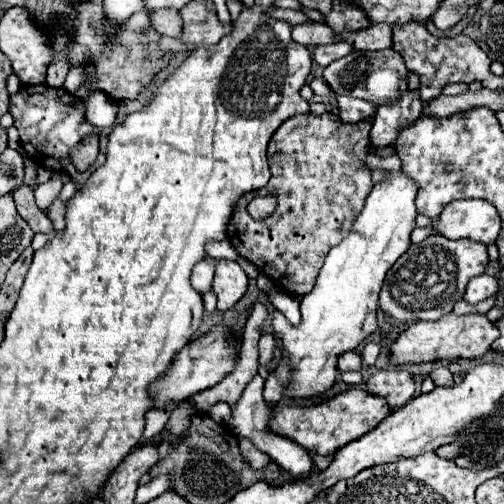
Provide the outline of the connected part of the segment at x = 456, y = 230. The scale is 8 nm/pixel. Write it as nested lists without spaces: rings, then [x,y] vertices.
[[[457,200],[447,204],[437,220],[435,232],[459,240],[469,238],[483,244],[493,244],[501,230],[501,216],[487,200]]]

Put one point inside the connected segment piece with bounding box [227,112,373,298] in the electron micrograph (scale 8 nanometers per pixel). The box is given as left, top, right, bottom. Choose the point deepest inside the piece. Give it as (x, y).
(317, 173)

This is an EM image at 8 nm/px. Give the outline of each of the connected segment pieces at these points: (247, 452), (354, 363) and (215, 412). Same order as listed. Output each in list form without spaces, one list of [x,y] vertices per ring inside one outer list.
[[[239,438],[239,448],[241,448],[241,454],[243,454],[245,462],[251,468],[255,468],[255,470],[261,470],[261,468],[265,468],[271,462],[271,458],[267,458],[265,454],[261,454],[247,438]]]
[[[349,350],[349,352],[343,352],[339,356],[339,370],[341,372],[345,372],[345,370],[359,370],[359,368],[361,368],[361,356],[357,352]]]
[[[217,402],[217,404],[213,404],[213,406],[207,410],[207,414],[209,414],[215,422],[219,422],[219,424],[227,424],[227,422],[229,422],[229,406],[227,406],[227,402]]]

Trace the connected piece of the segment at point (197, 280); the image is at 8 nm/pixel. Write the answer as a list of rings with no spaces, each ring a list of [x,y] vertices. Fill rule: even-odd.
[[[205,258],[203,262],[199,262],[195,268],[193,268],[193,274],[191,274],[191,284],[193,288],[199,292],[199,294],[205,294],[211,290],[211,280],[213,280],[213,264],[209,262],[211,258]]]

